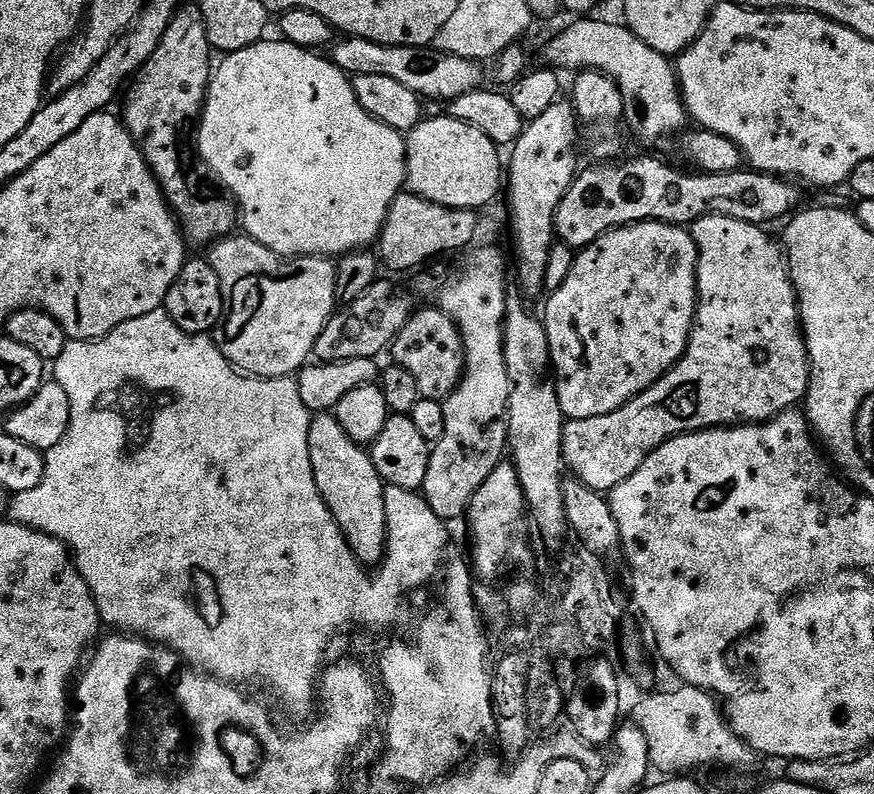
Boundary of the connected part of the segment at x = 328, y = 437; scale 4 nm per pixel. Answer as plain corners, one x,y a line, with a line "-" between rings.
335,414
313,415
308,445
310,446
310,466
314,470
314,482
322,494
322,502
326,502
330,514
334,514
334,522
338,522
346,542
352,547
352,553
360,559
361,564
378,566
384,560
387,544
386,498
384,497
386,485
374,466
369,449
352,441
350,434
342,430

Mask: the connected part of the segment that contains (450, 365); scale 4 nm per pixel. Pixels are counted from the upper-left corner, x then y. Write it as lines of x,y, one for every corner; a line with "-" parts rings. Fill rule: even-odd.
439,306
424,308
421,312
420,309
413,311
412,316
406,322
406,326
402,326
402,330
396,335
396,340
390,349
390,356
395,363
401,364
406,370
410,370
410,374
414,374
414,382
418,382
421,400
438,400
441,402
447,400
448,395
459,386
460,380
464,376
462,334
458,330
458,326

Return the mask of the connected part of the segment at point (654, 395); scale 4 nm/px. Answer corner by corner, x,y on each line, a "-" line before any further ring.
703,216
690,225
690,231
696,243
696,320
692,324
692,334
688,338
688,348
684,356
670,369
665,376
654,386
650,386
642,394
638,394
626,406
614,410
605,416
594,418
578,418
568,420
564,425
562,434
562,450
564,451
564,467
575,479
580,480
586,486
590,486
595,492
611,493
630,474
642,466
644,459
658,446
662,446
671,436
681,436
687,432
701,432
703,428
726,428
737,424
763,424
766,420
784,412
795,409
808,394
808,379
810,378
810,366
808,365
808,347
804,341
804,326
800,322
800,301
795,286
792,284
792,276
788,273
788,262
784,255
784,249
767,236
765,229
758,224
742,222
738,218
729,216

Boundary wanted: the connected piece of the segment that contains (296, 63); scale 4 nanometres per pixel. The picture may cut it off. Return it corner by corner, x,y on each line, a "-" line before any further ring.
265,38
259,44
246,46
237,52
229,52
220,65
215,65
208,82
208,94
204,98
202,111
198,117
200,124
200,156
208,163
208,168
228,187
227,195
231,197
238,209
238,220
243,231
251,240
266,246
274,254
285,258
298,256
323,256
339,258
348,252
358,252
375,245
386,222
392,200
405,187
408,179
408,145
405,137
395,132
390,126
378,122
366,110
354,94
351,79
331,59
322,57
315,51
299,48
289,44
283,38

